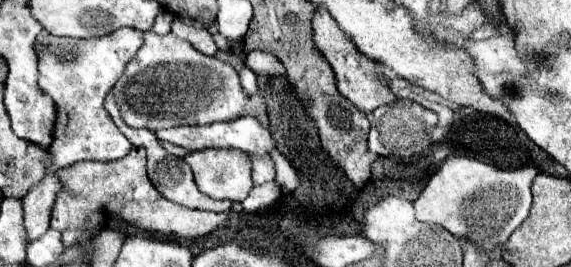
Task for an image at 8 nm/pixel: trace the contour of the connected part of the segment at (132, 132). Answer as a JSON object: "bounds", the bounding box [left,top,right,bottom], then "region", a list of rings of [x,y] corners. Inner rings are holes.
{"bounds":[105,93,227,213],"region":[[[113,93],[107,95],[105,109],[107,109],[109,115],[113,117],[113,121],[115,121],[115,125],[121,129],[121,133],[123,133],[133,145],[147,149],[147,173],[149,173],[149,179],[151,179],[153,187],[155,187],[165,199],[169,199],[169,201],[173,201],[173,203],[179,203],[179,205],[183,205],[183,207],[189,207],[189,209],[203,209],[203,211],[215,211],[215,213],[217,213],[217,211],[227,211],[227,201],[209,199],[207,195],[203,195],[203,193],[197,189],[197,185],[195,185],[195,181],[193,181],[191,167],[189,167],[183,159],[169,155],[169,153],[161,147],[161,143],[159,143],[159,139],[155,137],[153,131],[131,129],[131,127],[127,127],[127,125],[121,121],[119,111],[117,111],[117,105],[115,105],[115,99],[113,99]]]}

